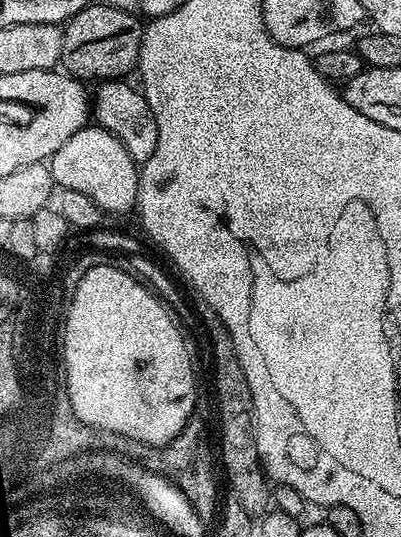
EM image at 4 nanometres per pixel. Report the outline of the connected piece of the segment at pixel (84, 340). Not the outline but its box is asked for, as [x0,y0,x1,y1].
[65,265,197,441]

